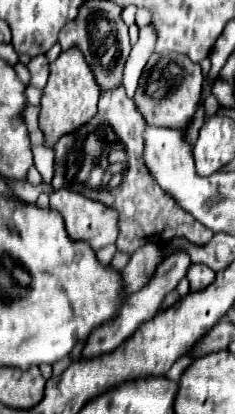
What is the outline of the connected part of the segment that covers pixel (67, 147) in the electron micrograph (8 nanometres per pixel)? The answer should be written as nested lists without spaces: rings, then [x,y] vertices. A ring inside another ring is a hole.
[[[124,85],[102,91],[98,113],[78,131],[66,133],[52,147],[54,151],[54,189],[70,189],[88,199],[116,207],[120,213],[118,251],[134,253],[146,239],[166,243],[172,237],[186,237],[190,243],[206,245],[214,233],[198,223],[188,211],[182,211],[170,195],[154,183],[144,163],[144,131],[146,121],[136,111],[134,101],[126,95]],[[74,137],[74,139],[72,139]]]

